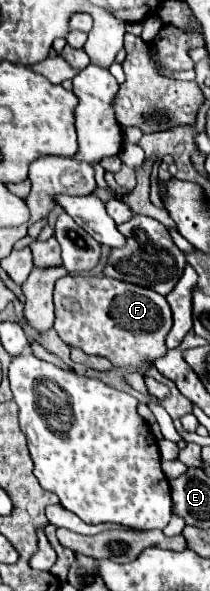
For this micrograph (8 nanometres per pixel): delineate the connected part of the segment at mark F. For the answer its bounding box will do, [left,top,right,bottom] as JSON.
[55,276,173,368]

